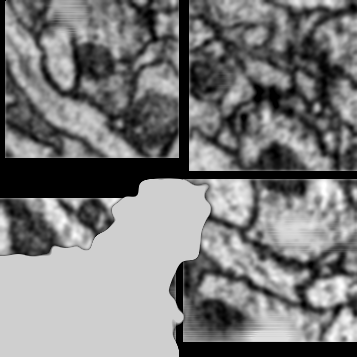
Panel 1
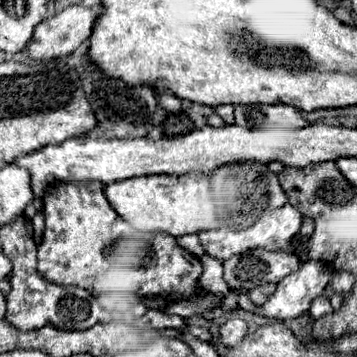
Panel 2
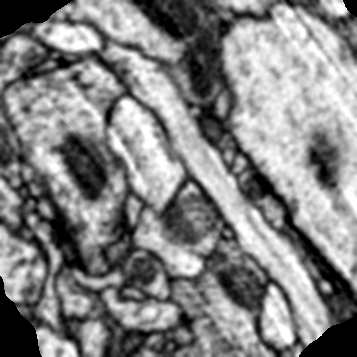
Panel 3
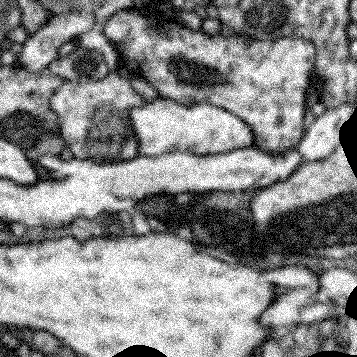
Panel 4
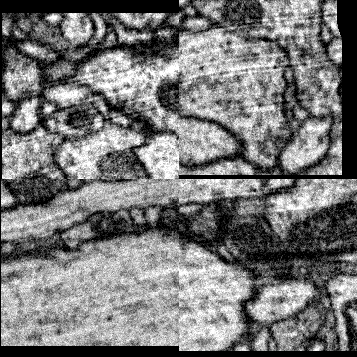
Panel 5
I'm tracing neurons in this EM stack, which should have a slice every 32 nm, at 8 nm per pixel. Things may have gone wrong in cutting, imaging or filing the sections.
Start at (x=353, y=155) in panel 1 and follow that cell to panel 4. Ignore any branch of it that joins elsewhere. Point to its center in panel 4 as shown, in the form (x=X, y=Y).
(x=323, y=15)

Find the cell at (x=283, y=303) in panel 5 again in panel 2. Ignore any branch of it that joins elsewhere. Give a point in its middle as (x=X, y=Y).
(x=63, y=33)

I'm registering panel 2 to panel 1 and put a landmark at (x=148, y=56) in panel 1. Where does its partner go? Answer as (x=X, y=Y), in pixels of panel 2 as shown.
(x=305, y=235)

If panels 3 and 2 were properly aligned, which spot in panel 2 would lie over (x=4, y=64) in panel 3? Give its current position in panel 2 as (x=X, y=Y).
(x=16, y=258)

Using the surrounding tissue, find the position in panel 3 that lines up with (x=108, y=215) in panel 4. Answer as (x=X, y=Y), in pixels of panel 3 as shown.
(x=248, y=197)

